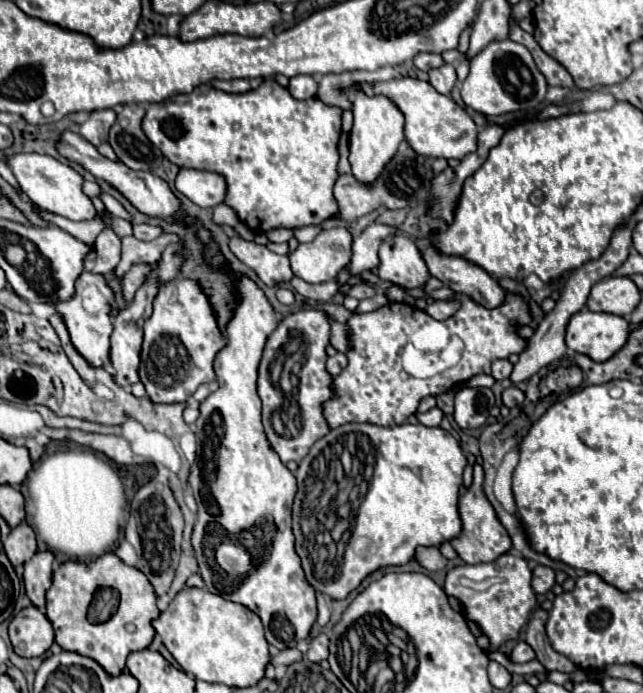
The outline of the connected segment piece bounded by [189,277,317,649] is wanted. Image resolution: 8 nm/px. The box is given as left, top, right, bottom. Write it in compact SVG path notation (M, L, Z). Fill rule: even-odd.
M243 277L239 281L243 297L241 307L235 311L229 323L229 343L215 357L215 373L219 389L201 403L201 415L197 419L197 461L191 465L191 487L199 505L199 515L193 527L191 543L199 563L205 587L227 599L245 605L255 611L263 625L269 645L277 649L295 647L299 639L305 639L317 619L315 591L305 581L301 561L295 553L295 539L291 533L291 505L297 491L293 473L279 461L277 453L269 447L261 425L261 399L257 395L257 367L267 335L275 329L275 311L269 305L263 291Z

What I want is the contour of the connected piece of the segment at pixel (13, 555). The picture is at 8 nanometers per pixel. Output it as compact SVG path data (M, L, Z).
M21 523L19 527L11 529L11 535L5 541L5 553L13 567L25 565L37 553L35 533L27 523Z

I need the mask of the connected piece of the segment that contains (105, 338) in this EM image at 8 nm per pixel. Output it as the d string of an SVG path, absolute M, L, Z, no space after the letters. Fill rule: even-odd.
M85 271L75 283L75 297L71 301L55 303L57 311L63 313L63 317L65 317L65 325L69 329L75 349L93 367L101 367L101 365L109 363L109 335L113 331L111 317L109 317L111 299L113 299L113 291L105 285L105 279L101 275L93 275L91 271Z

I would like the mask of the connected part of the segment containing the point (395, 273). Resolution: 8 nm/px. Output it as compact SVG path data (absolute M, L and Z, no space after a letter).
M395 233L381 243L379 259L379 277L403 289L423 289L431 277L423 253L413 239L403 233Z

